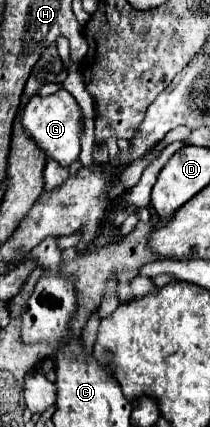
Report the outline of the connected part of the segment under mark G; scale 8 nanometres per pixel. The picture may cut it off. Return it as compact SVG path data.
M59 90L51 96L33 96L23 110L23 126L35 138L35 142L45 150L45 154L57 160L61 166L69 166L77 160L81 152L81 132L83 132L83 110L77 100L67 92Z

